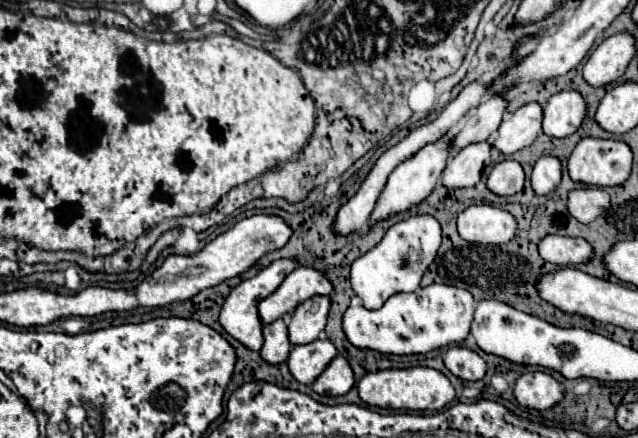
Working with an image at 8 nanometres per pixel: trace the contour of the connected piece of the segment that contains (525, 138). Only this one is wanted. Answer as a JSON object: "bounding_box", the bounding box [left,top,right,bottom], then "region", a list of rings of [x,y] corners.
{"bounding_box":[493,101,543,155],"region":[[[537,101],[527,103],[503,119],[499,127],[499,137],[493,141],[493,147],[505,155],[529,147],[541,133],[541,123],[543,105]]]}

